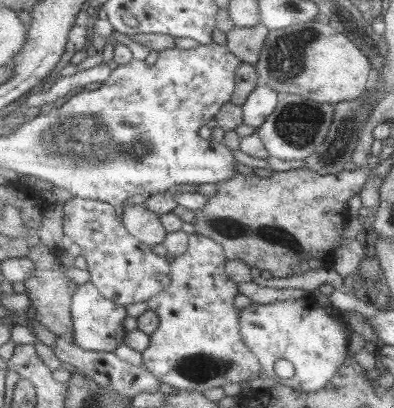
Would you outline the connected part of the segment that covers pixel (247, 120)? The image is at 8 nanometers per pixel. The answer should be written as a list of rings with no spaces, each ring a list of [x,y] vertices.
[[[257,86],[242,106],[242,123],[258,128],[277,108],[280,93],[267,86]]]

